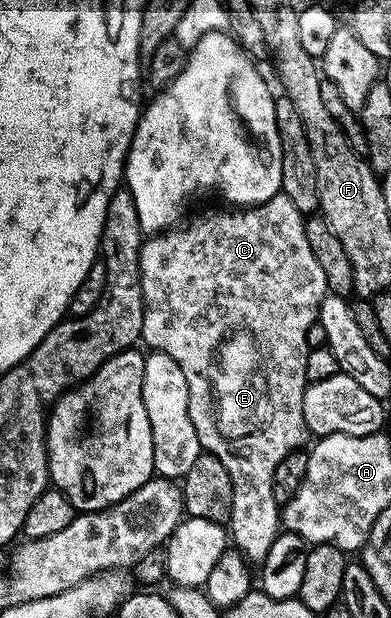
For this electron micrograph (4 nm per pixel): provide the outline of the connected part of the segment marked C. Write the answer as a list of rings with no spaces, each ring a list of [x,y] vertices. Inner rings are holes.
[[[278,193],[257,207],[225,210],[229,211],[221,211],[218,215],[205,215],[202,219],[191,220],[192,218],[190,218],[184,225],[178,225],[164,233],[154,234],[142,242],[141,296],[145,308],[143,309],[141,339],[143,343],[146,343],[146,348],[167,353],[167,357],[171,357],[175,361],[175,365],[179,365],[179,369],[183,369],[183,377],[187,377],[191,425],[195,425],[195,433],[199,433],[201,450],[219,457],[219,461],[223,461],[223,465],[227,465],[227,473],[231,473],[233,512],[227,527],[231,532],[232,542],[233,539],[237,542],[234,543],[236,550],[240,551],[250,564],[260,565],[264,563],[271,545],[277,540],[279,534],[279,505],[275,501],[275,493],[273,492],[275,465],[279,465],[279,461],[283,461],[283,457],[287,457],[287,453],[298,450],[304,444],[301,442],[304,441],[305,435],[307,436],[307,428],[303,421],[303,393],[307,386],[305,374],[307,373],[307,353],[310,350],[307,345],[307,331],[309,326],[318,322],[321,300],[325,298],[327,288],[323,269],[319,269],[319,261],[315,261],[315,253],[311,253],[311,245],[307,245],[306,216],[302,215],[299,209],[295,209],[295,201],[291,201],[283,193]],[[231,325],[249,325],[249,327],[235,327],[235,331],[223,331],[223,327],[231,327]],[[205,373],[267,373],[269,381],[271,381],[271,397],[273,397],[273,407],[275,407],[275,429],[267,431],[263,435],[247,435],[247,439],[243,439],[243,441],[233,441],[233,443],[223,441],[209,421],[209,387],[205,381]]]

